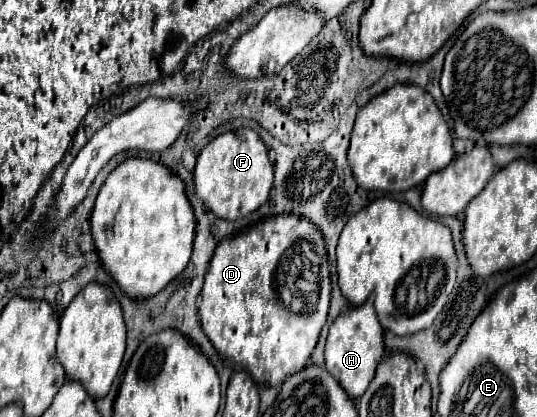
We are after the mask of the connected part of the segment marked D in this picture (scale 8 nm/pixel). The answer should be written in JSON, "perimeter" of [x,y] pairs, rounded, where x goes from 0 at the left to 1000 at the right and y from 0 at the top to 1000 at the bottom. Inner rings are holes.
{"perimeter":[[[531,513],[520,528],[486,528],[438,561],[438,571],[415,571],[415,580],[408,580],[382,657],[371,763],[378,796],[412,854],[453,878],[482,926],[516,926],[534,902],[568,882],[609,772],[613,715],[616,667],[598,556],[575,532],[575,523]],[[527,715],[561,719],[561,743],[549,748],[546,729],[527,729]]]}

